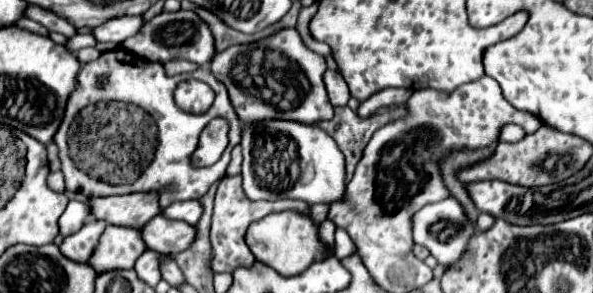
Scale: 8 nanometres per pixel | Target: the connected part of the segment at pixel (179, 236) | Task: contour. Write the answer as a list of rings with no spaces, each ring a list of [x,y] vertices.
[[[154,217],[146,229],[142,229],[142,239],[146,241],[148,249],[158,253],[180,253],[188,249],[196,239],[196,227],[188,225],[186,221],[174,221],[162,217]]]

